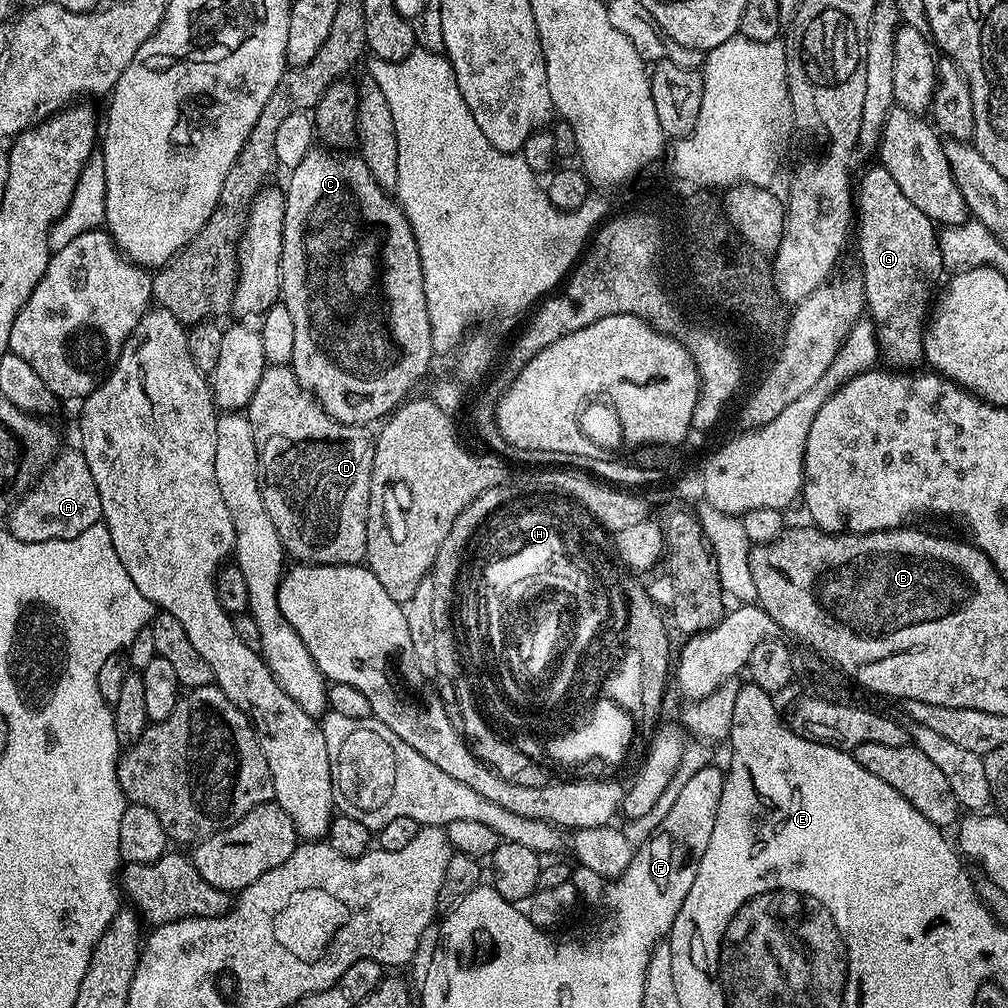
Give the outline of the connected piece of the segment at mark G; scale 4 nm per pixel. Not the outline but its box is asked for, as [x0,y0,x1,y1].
[854,166,945,370]

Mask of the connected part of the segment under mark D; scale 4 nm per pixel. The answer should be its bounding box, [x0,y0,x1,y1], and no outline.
[246,364,373,564]

